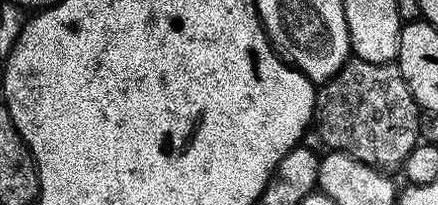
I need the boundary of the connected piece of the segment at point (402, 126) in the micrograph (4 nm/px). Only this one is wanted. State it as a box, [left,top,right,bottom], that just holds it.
[313,57,420,172]

